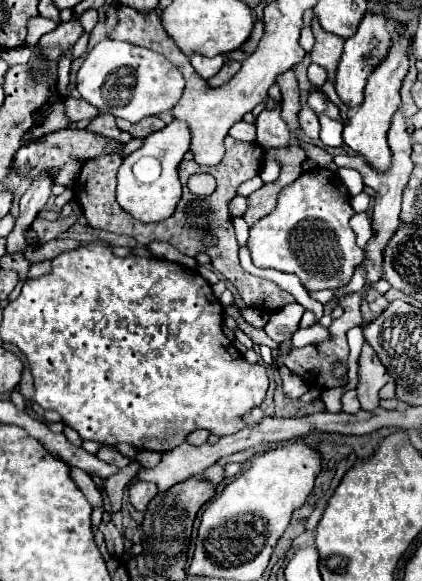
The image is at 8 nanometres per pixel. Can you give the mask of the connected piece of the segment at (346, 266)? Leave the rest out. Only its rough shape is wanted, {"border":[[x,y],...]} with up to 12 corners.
{"border":[[308,170],[250,228],[258,268],[306,290],[350,282],[364,250],[338,174]]}

